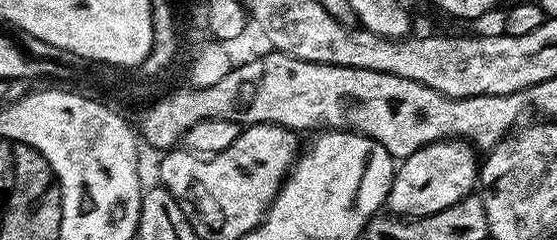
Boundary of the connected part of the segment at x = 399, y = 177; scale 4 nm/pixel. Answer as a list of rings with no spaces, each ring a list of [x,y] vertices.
[[[441,140],[416,150],[394,169],[394,181],[385,207],[395,216],[417,218],[448,210],[471,195],[480,180],[480,156],[473,144],[464,140]]]

